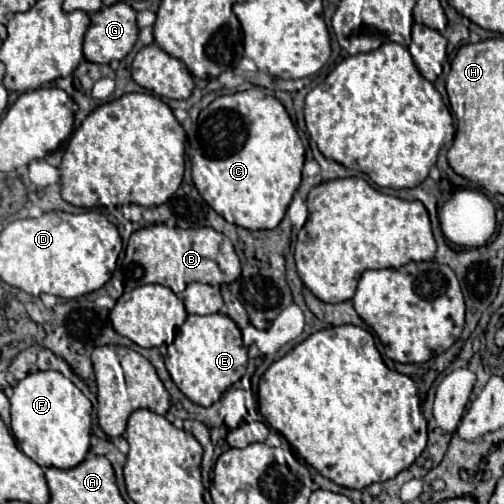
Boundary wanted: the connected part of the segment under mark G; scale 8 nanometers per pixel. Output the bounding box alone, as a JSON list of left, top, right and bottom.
[84,3,138,63]

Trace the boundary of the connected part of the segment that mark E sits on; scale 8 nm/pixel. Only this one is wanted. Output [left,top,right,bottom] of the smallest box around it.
[159,313,248,407]

